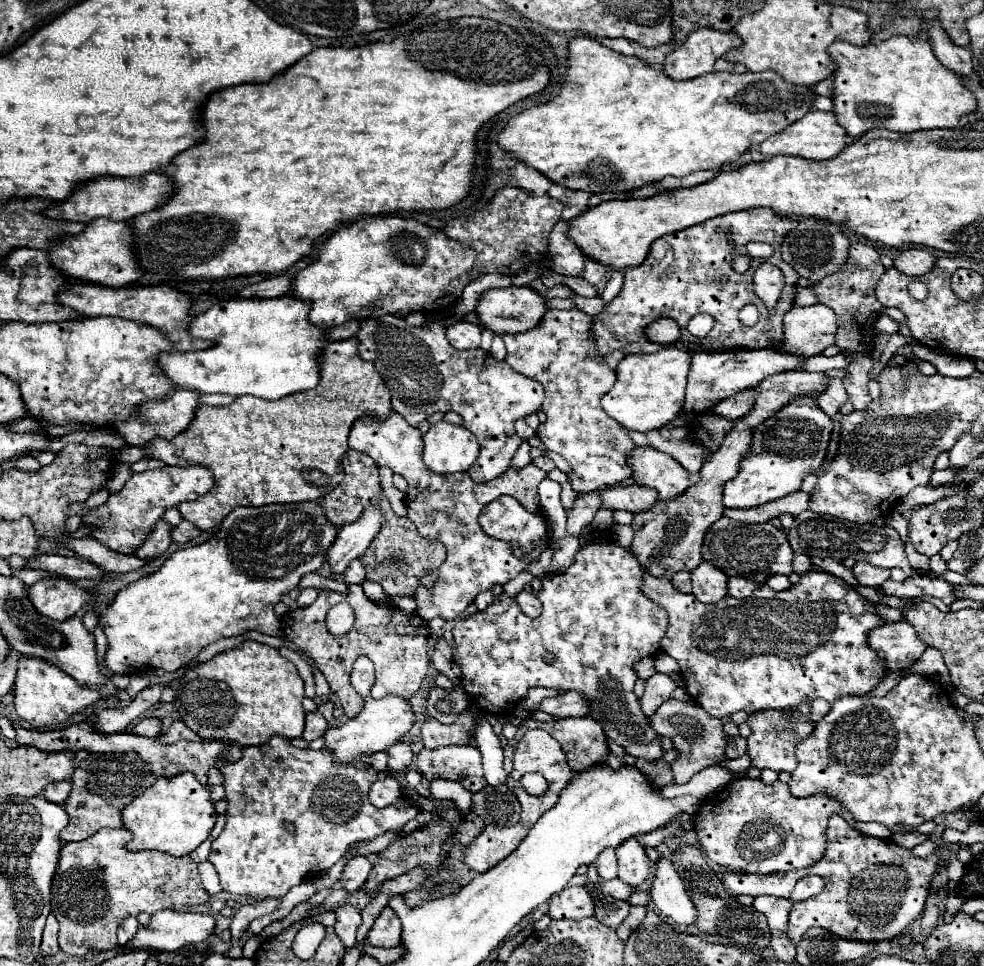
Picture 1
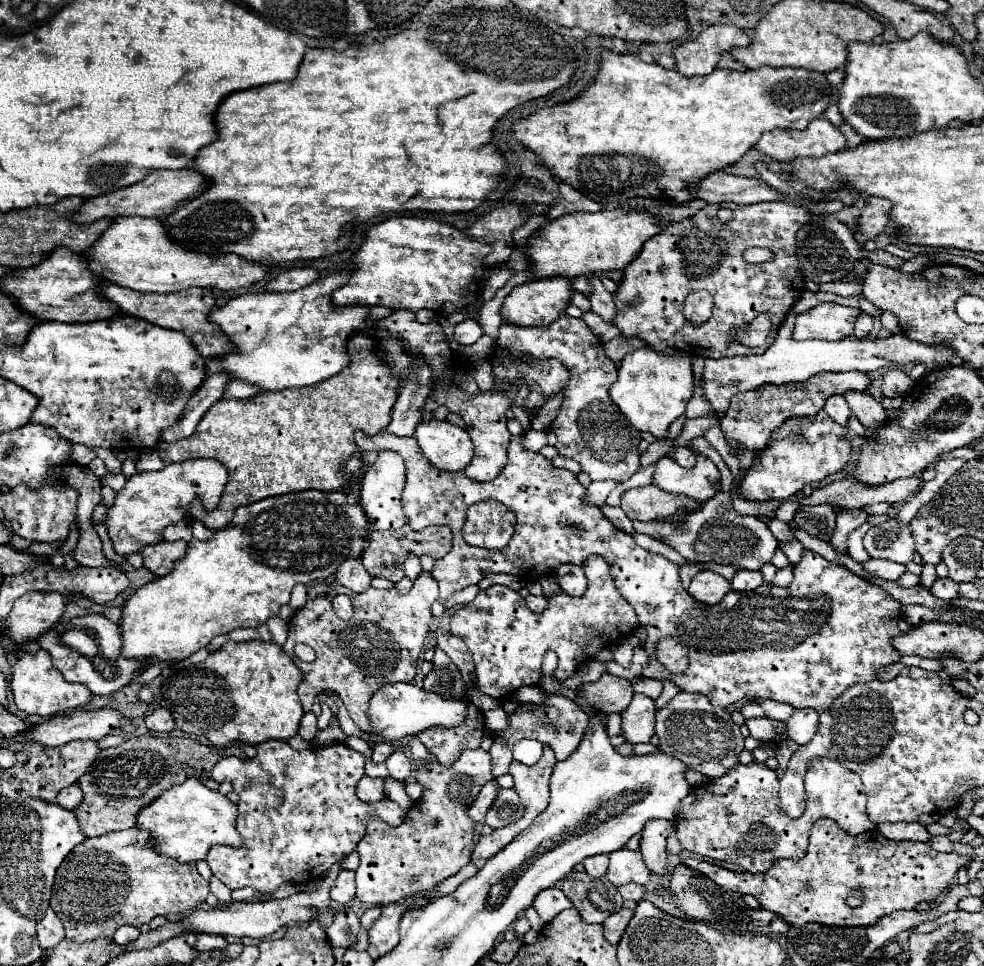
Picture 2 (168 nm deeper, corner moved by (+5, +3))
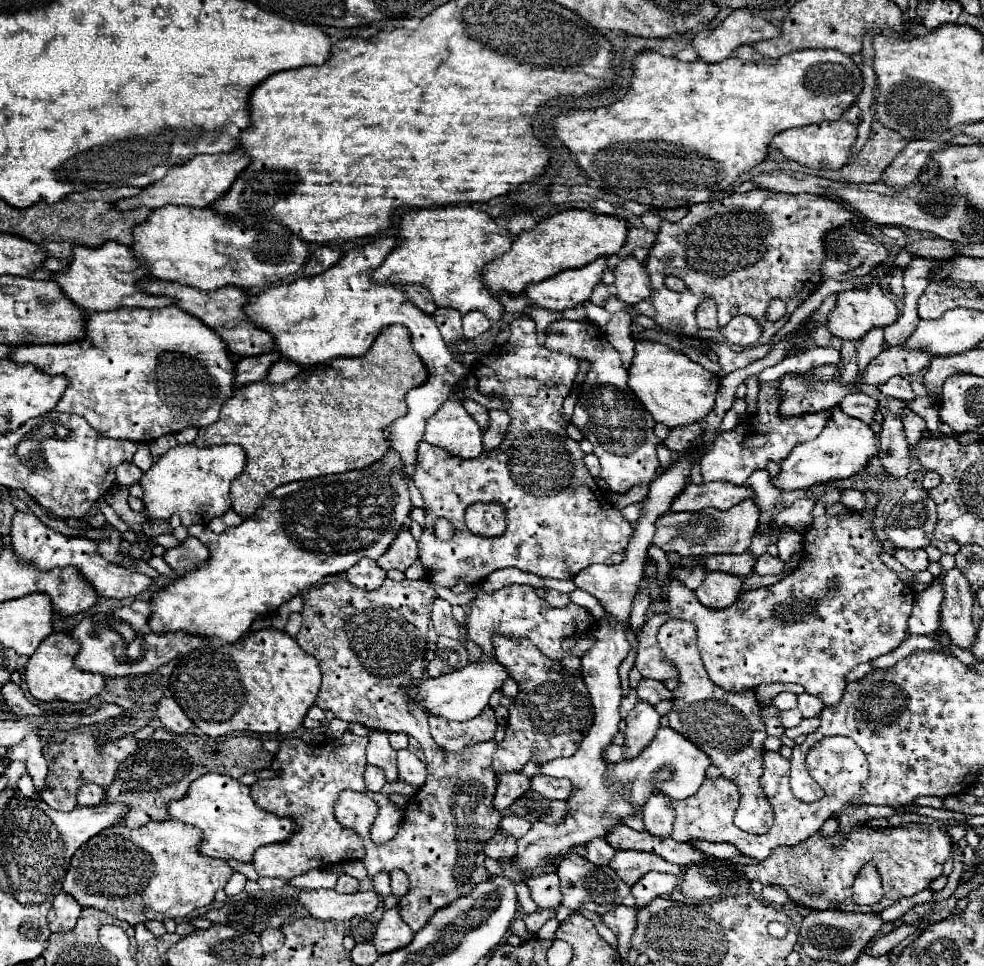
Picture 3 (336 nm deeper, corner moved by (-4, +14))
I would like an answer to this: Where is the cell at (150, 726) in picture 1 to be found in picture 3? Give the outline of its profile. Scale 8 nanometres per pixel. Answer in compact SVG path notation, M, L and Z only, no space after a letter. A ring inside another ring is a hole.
M163 698L157 706L157 718L161 720L161 726L175 734L185 734L193 722L187 718L187 714L179 708L179 704L173 698Z

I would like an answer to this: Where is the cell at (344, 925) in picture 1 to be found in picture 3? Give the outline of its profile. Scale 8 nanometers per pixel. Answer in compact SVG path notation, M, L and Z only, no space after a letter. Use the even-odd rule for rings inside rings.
M357 916L351 920L351 936L355 938L355 942L371 942L373 934L375 934L375 926L377 926L377 918L375 916Z

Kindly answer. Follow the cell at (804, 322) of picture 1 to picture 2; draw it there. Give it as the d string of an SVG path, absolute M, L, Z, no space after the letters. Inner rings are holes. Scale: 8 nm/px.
M820 303L818 307L800 313L794 325L794 341L828 339L840 341L852 335L854 323L862 311L838 303Z

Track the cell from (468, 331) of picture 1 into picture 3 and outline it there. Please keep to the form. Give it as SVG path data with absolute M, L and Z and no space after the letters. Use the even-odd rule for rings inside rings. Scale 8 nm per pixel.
M467 312L463 316L463 336L465 338L477 338L479 334L487 332L491 328L491 322L487 322L487 318L479 312Z

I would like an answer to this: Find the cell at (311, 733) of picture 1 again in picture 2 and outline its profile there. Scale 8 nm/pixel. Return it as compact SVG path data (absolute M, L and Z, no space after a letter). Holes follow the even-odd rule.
M310 711L302 717L300 721L300 729L298 729L298 735L304 739L304 741L312 741L318 733L318 727L316 727L316 715Z

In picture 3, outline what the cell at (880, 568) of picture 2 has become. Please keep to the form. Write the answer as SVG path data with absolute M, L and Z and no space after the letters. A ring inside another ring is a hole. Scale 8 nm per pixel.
M895 550L893 552L893 558L899 560L907 570L911 572L921 572L921 570L927 570L927 554L923 550L915 550L915 552L909 552L909 550Z

